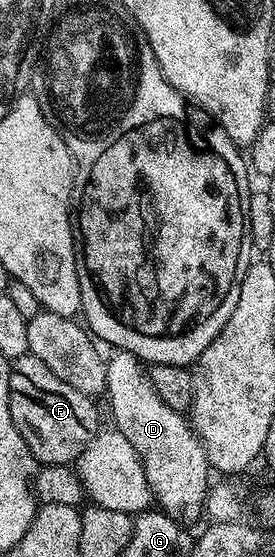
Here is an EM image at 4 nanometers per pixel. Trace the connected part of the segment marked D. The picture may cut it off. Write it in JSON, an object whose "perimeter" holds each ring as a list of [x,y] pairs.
{"perimeter":[[[124,351],[112,355],[114,357],[108,358],[105,367],[105,384],[109,409],[117,420],[114,421],[115,428],[140,455],[149,490],[166,515],[182,523],[199,520],[201,513],[203,517],[205,498],[211,488],[211,466],[201,440],[193,432],[186,414],[172,409],[157,394],[141,358]]]}

